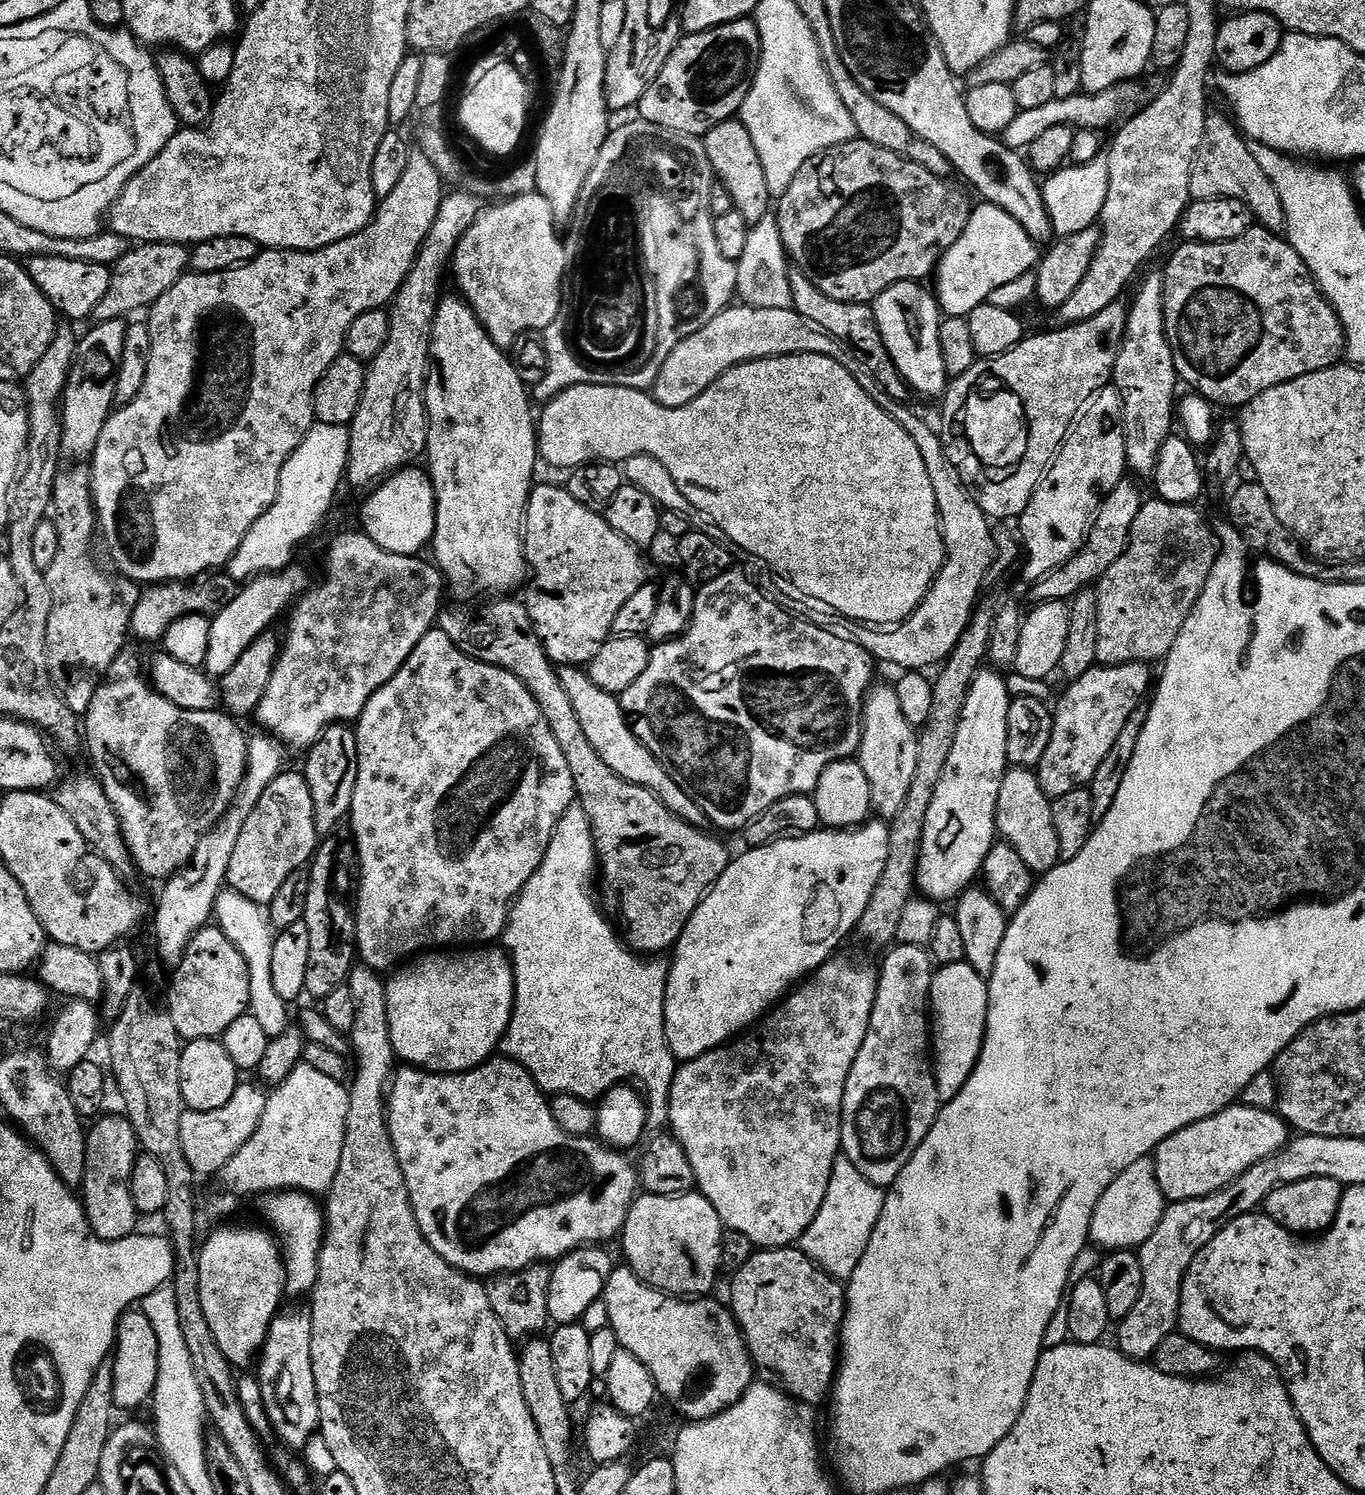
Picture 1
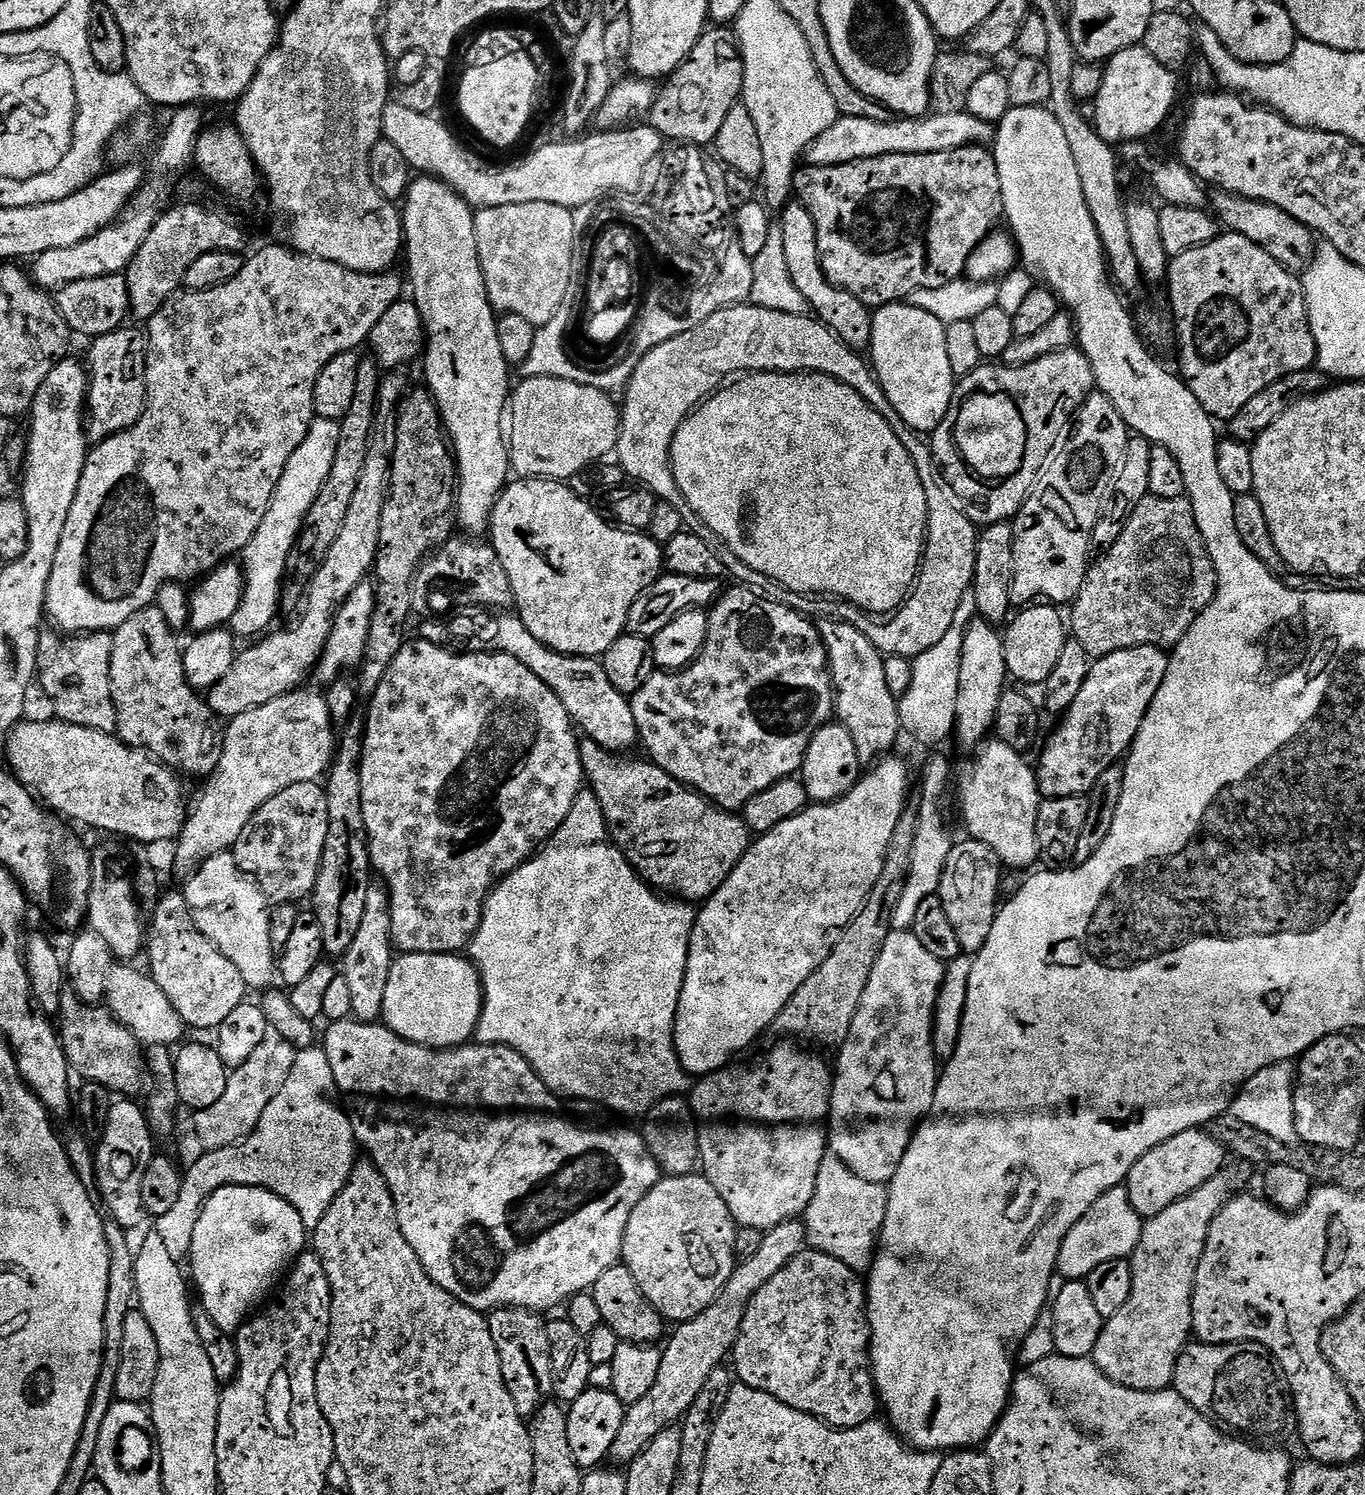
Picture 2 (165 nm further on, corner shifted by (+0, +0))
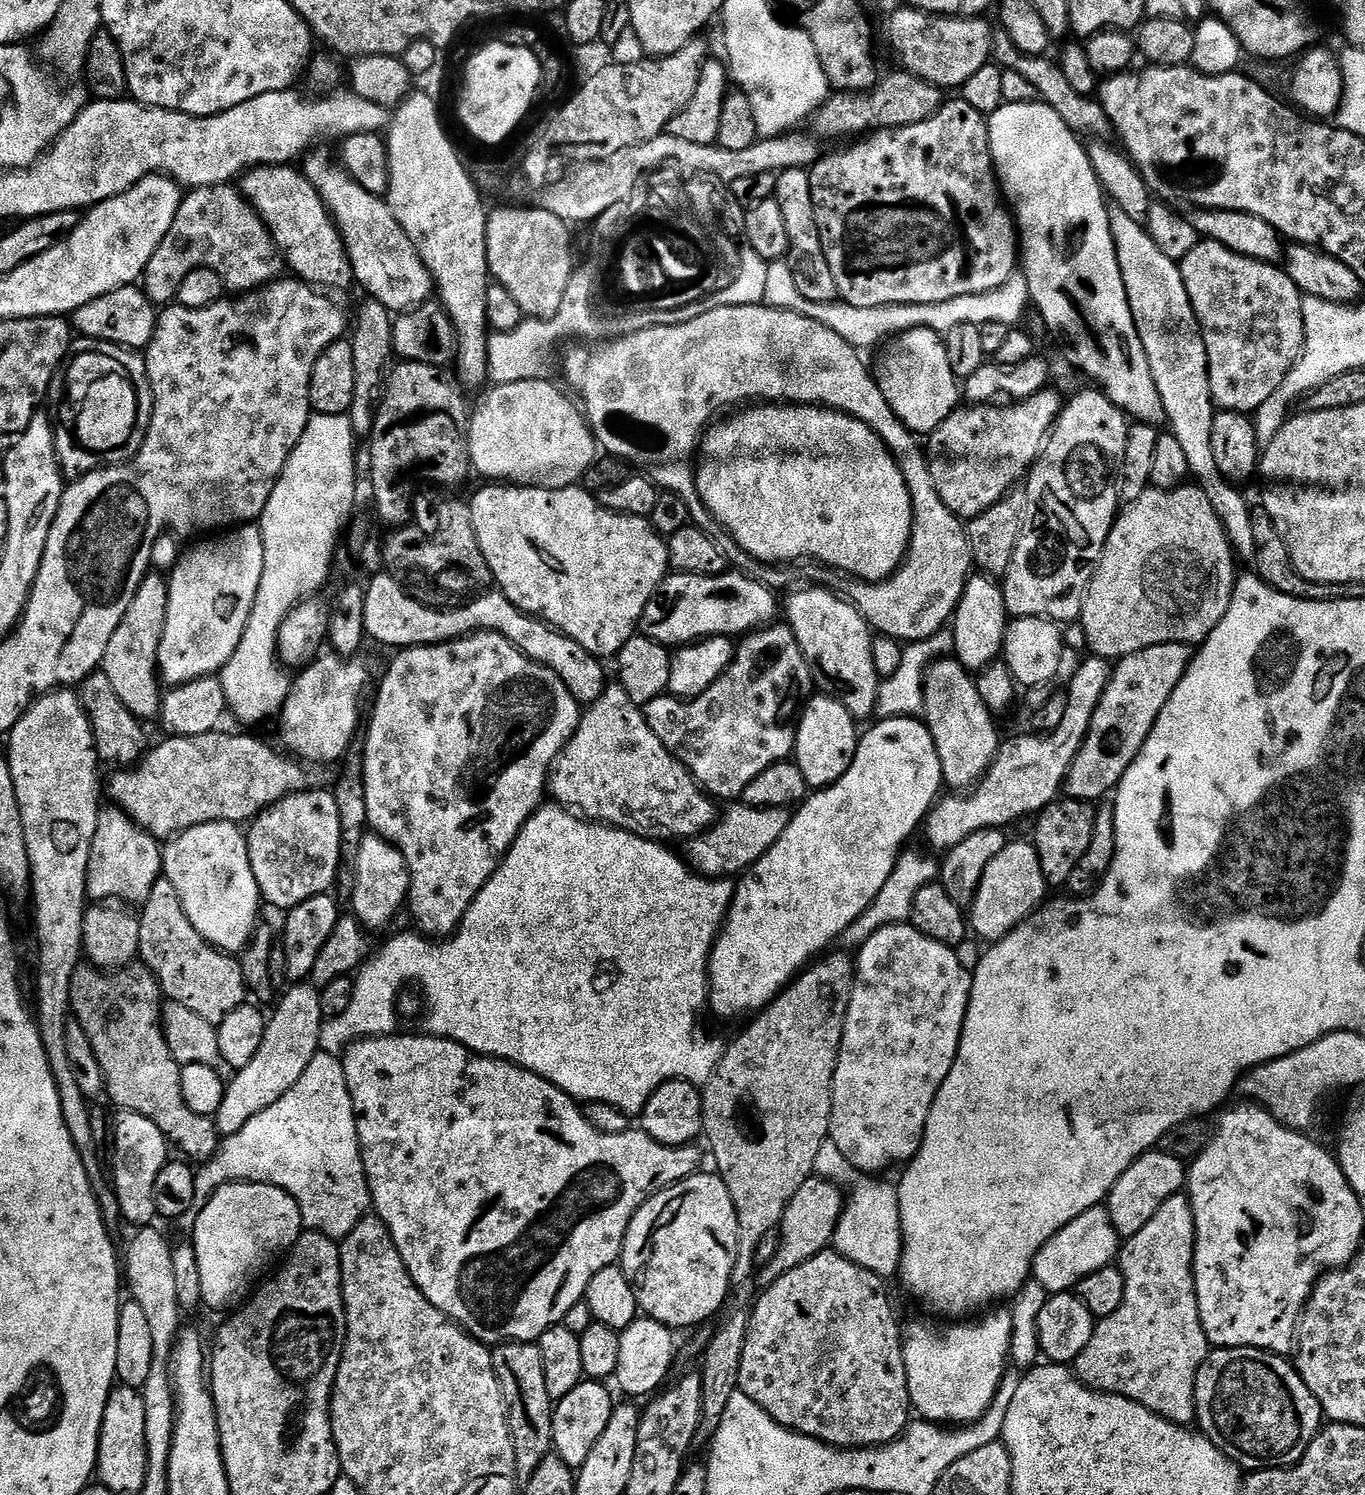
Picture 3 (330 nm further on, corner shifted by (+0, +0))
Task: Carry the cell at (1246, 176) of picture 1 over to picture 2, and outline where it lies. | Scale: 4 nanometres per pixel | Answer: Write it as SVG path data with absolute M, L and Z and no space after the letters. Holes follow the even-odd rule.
M1216 190L1211 193L1210 208L1227 231L1242 234L1242 238L1250 238L1250 242L1262 246L1262 250L1266 250L1266 254L1270 254L1270 258L1274 258L1274 262L1278 262L1286 270L1303 273L1316 257L1318 240L1313 229L1307 228L1302 222L1298 222L1298 218L1286 214L1286 210L1278 206L1248 200L1245 196L1234 195L1233 192Z

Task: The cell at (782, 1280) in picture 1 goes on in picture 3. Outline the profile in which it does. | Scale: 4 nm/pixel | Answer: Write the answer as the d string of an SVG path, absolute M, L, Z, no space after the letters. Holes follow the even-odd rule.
M825 1250L814 1254L810 1262L802 1262L802 1266L794 1266L790 1274L782 1274L778 1282L767 1285L761 1296L755 1297L752 1306L750 1326L746 1330L746 1346L742 1349L742 1370L740 1371L739 1391L746 1394L774 1422L792 1432L801 1432L824 1444L833 1444L835 1448L877 1448L880 1444L888 1444L892 1440L900 1439L900 1435L908 1427L914 1416L912 1399L908 1393L906 1382L906 1362L904 1361L904 1345L902 1343L902 1324L896 1321L896 1312L892 1309L892 1300L884 1289L885 1281L870 1270L842 1258L834 1250Z

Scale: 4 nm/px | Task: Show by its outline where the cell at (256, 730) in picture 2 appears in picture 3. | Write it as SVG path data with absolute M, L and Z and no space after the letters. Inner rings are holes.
M324 654L313 660L293 679L292 689L280 709L278 723L283 747L293 757L316 766L343 761L355 741L352 739L360 724L360 699L367 688L368 668L360 658Z

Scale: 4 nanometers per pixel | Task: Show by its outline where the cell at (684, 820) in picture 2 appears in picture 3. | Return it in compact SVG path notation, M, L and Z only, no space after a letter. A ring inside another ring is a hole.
M732 802L725 808L728 809L725 812L723 809L722 815L707 832L701 832L699 836L694 836L687 841L686 863L693 872L699 875L709 878L739 877L747 872L749 866L754 862L758 862L758 858L762 858L762 854L766 854L766 850L770 850L770 846L774 846L774 842L778 842L778 838L782 838L786 826L790 826L792 821L792 812L787 808L752 808L743 802Z

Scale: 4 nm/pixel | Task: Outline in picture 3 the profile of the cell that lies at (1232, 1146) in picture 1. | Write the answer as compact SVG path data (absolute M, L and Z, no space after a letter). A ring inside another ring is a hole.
M1153 1150L1142 1154L1114 1182L1106 1201L1106 1207L1110 1214L1110 1222L1114 1222L1114 1230L1121 1238L1127 1238L1138 1234L1154 1214L1158 1214L1158 1206L1166 1202L1166 1198L1181 1195L1186 1184L1186 1164L1179 1156L1171 1156L1159 1150Z

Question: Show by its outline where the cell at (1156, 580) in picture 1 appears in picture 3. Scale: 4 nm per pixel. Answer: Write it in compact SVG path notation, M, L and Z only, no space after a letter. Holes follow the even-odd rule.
M1149 486L1142 495L1127 505L1128 509L1121 511L1117 515L1116 521L1112 524L1110 534L1106 538L1106 546L1102 550L1100 560L1096 564L1096 570L1092 573L1092 581L1088 587L1088 592L1082 602L1082 610L1078 621L1079 627L1084 627L1084 640L1088 643L1088 652L1094 656L1101 656L1102 659L1109 662L1121 660L1124 656L1138 654L1138 650L1146 650L1150 646L1162 646L1163 644L1187 644L1189 646L1199 646L1203 644L1204 639L1226 618L1226 610L1230 610L1230 602L1234 594L1234 586L1238 579L1236 572L1237 557L1234 555L1234 549L1210 498L1199 486L1181 486L1162 490Z

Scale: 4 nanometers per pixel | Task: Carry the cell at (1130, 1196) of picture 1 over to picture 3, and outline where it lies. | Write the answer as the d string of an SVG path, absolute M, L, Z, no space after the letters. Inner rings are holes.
M1107 1207L1091 1208L1086 1214L1074 1218L1070 1226L1058 1230L1058 1234L1042 1246L1032 1264L1034 1278L1049 1294L1075 1289L1086 1274L1109 1267L1117 1259L1121 1247L1122 1238L1114 1230L1114 1222L1110 1222Z

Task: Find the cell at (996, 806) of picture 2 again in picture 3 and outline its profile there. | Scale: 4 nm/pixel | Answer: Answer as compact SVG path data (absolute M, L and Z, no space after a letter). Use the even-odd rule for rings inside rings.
M955 658L933 660L924 671L924 709L922 719L934 738L938 758L942 762L944 783L952 790L968 790L988 771L1002 736L996 733L994 713L978 695L973 673Z

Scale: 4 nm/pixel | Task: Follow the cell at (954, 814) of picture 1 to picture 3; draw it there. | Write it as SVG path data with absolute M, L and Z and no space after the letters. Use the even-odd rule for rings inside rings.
M987 574L969 575L968 585L960 595L960 604L950 624L955 659L969 672L979 673L981 668L993 663L1003 653L1004 635L1009 623L1003 587Z

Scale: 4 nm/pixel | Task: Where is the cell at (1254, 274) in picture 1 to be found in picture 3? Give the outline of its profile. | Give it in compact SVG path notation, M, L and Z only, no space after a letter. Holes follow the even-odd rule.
M1201 239L1200 244L1194 246L1194 250L1190 250L1190 254L1186 254L1184 260L1179 261L1179 266L1182 282L1186 282L1186 294L1190 294L1190 302L1194 306L1194 314L1198 318L1202 338L1206 342L1206 358L1210 370L1210 394L1213 405L1221 412L1254 414L1266 402L1266 398L1270 398L1270 394L1279 390L1286 374L1290 374L1290 370L1299 362L1300 355L1304 352L1304 315L1302 314L1304 296L1299 286L1289 278L1283 267L1276 264L1264 264L1260 260L1251 260L1242 254L1234 254L1229 248L1213 240Z

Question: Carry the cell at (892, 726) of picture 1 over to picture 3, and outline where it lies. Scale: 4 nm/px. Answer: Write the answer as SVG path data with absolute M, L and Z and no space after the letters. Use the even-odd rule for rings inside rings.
M819 586L808 587L812 588L794 593L788 605L785 608L783 605L783 615L784 612L788 615L786 623L806 658L813 685L821 693L839 694L854 719L864 722L876 711L882 681L878 670L874 670L873 629L868 627L856 607L835 591Z

